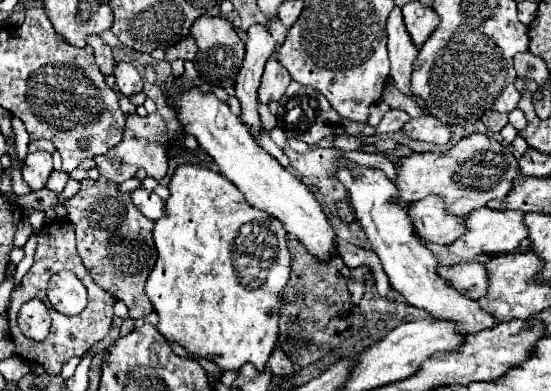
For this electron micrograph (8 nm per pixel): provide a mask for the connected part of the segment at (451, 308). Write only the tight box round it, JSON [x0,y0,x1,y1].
[339,165,497,335]

